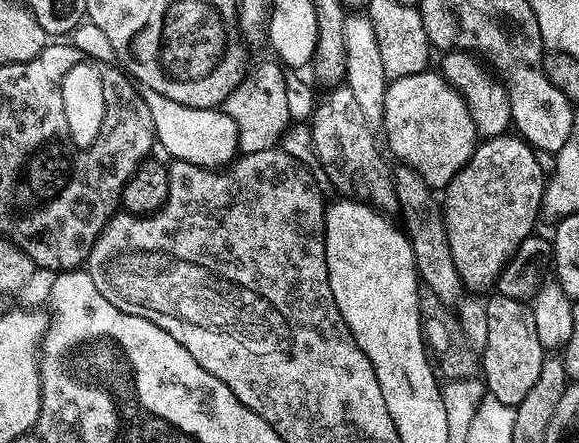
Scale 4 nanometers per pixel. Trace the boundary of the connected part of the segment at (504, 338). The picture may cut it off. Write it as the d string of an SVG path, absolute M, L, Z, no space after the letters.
M493 295L485 301L487 307L487 343L479 353L479 369L488 396L499 399L499 403L507 403L516 407L523 403L527 391L539 379L539 367L543 367L547 351L539 343L539 335L535 331L533 310L526 302L507 299Z

